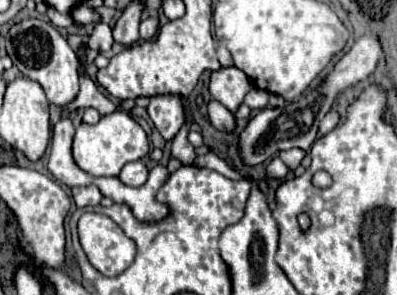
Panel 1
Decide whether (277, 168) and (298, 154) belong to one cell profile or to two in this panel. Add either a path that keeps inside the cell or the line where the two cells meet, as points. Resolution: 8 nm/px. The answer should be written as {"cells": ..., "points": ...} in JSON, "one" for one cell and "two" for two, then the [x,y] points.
{"cells":"two","points":[[278,155],[289,167],[288,174],[284,179]]}

